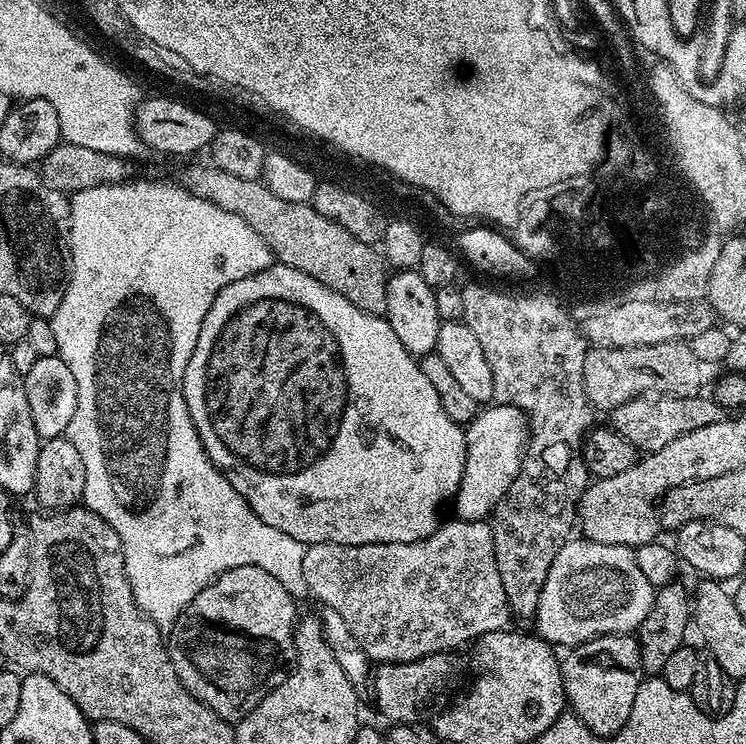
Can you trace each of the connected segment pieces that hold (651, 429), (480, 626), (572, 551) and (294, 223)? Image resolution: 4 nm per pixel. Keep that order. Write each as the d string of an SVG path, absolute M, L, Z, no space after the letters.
M708 394L634 396L610 414L611 427L615 428L618 434L622 434L622 438L626 438L644 454L662 450L662 446L674 442L674 438L678 438L682 434L690 434L690 430L698 430L698 426L710 426L710 422L722 422L725 419L726 410L722 406L718 406L718 402Z
M452 518L452 521L441 523L426 538L418 542L386 542L385 544L309 544L305 547L302 558L302 571L306 574L306 586L309 593L317 596L323 607L335 610L346 622L350 634L358 638L358 646L367 654L369 661L382 664L401 664L414 662L439 652L451 653L452 648L460 648L463 644L471 645L488 632L502 632L509 627L508 620L513 619L512 611L506 598L506 586L502 586L502 574L498 574L498 562L494 554L494 538L492 525L488 520L461 520Z
M573 538L554 558L550 574L546 574L546 586L538 598L538 610L534 617L535 631L553 646L575 646L592 640L595 636L609 636L615 632L632 634L639 629L646 614L650 614L654 589L638 566L633 549L621 544L599 544L593 540Z
M192 164L185 170L182 186L186 191L198 198L206 198L214 202L222 210L230 210L230 214L241 216L246 226L250 226L250 230L254 230L254 234L258 234L258 238L266 242L266 246L279 263L290 266L294 270L302 270L302 274L310 274L310 278L322 282L322 286L330 286L330 290L342 294L342 298L350 298L350 302L354 302L358 310L369 312L371 316L385 315L390 272L383 255L373 245L358 242L358 238L354 238L350 230L342 230L338 222L330 222L330 218L318 214L318 210L314 210L311 203L285 202L260 180L237 178L235 174L226 174L226 170L205 164Z

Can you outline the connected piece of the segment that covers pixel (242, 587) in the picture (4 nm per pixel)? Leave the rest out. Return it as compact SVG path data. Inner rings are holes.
M258 566L228 568L186 606L166 636L170 662L194 698L229 722L250 714L287 678L296 659L297 601Z

